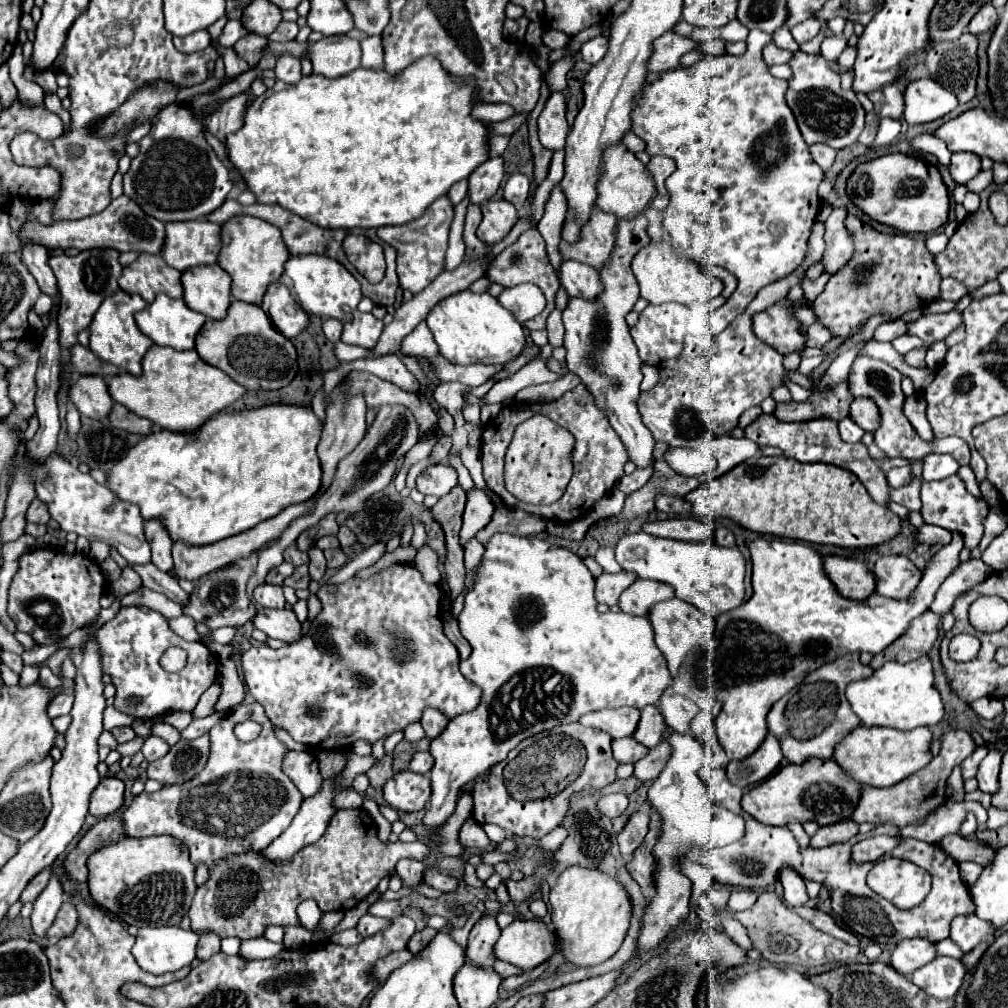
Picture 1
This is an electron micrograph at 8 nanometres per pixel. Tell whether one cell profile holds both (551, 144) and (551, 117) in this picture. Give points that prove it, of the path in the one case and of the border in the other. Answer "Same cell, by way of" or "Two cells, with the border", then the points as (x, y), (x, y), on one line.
Same cell, by way of (551, 131)

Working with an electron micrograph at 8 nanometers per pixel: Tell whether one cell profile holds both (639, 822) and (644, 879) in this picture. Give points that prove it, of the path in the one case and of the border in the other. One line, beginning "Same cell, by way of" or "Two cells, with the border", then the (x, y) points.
Two cells, with the border (626, 861), (629, 861), (632, 858), (633, 852), (643, 843), (645, 836), (648, 834), (650, 824), (650, 813), (648, 811)

